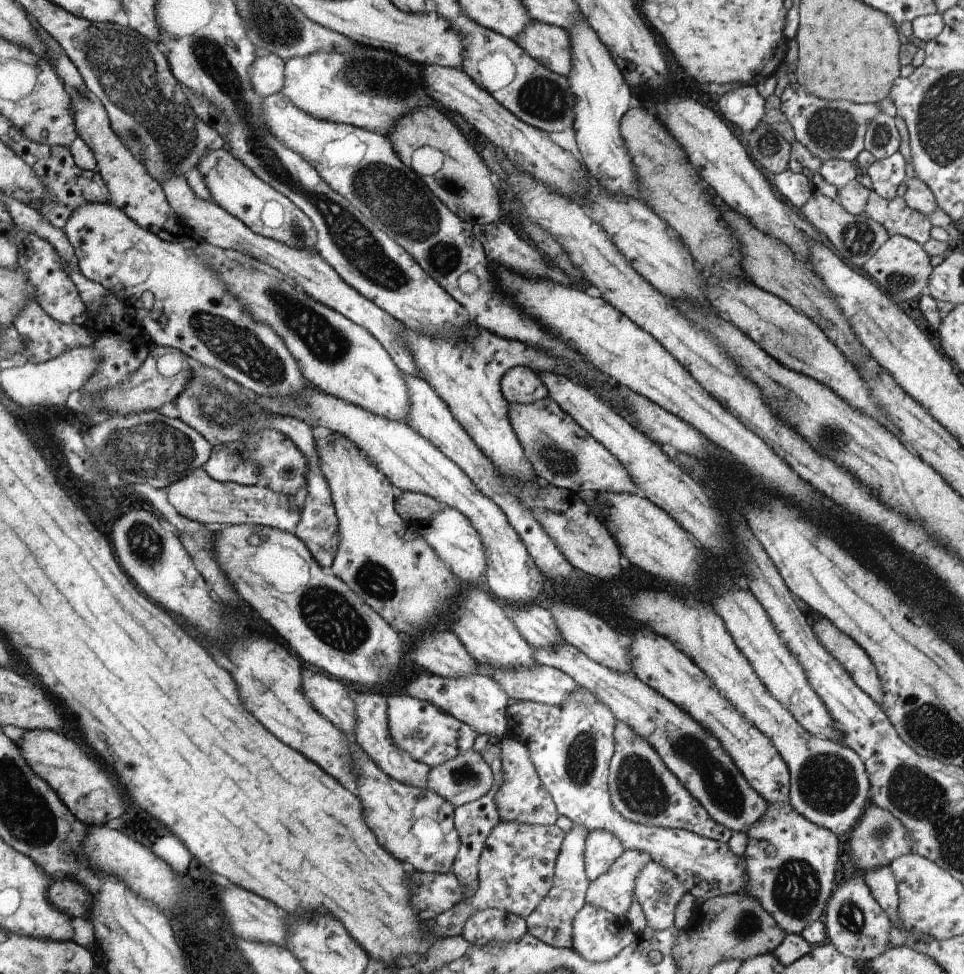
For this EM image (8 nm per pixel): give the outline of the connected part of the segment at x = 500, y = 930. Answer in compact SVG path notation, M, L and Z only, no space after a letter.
M487 909L472 915L463 926L463 937L471 944L484 946L491 940L517 941L526 933L525 919L514 919L502 909Z

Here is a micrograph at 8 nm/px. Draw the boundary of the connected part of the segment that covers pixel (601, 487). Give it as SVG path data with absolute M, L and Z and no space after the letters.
M549 396L533 403L508 403L508 406L510 424L526 458L543 482L571 491L594 490L596 494L639 493L636 484L620 461Z

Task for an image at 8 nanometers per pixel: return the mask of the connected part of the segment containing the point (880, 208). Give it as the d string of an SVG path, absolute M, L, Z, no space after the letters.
M872 191L865 211L886 229L888 236L902 235L921 245L931 237L933 226L929 217L910 208L902 197L885 199Z

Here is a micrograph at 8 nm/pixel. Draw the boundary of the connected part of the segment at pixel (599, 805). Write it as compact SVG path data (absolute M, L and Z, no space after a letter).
M580 687L580 691L576 691L573 694L571 699L566 699L562 701L559 705L551 705L546 703L537 703L534 701L517 701L516 704L512 704L512 706L507 707L507 732L508 734L512 734L512 730L514 728L518 729L520 734L518 734L518 740L520 742L526 744L529 750L529 755L536 769L537 775L540 777L542 784L546 787L546 790L552 795L554 804L557 806L557 811L560 815L566 815L570 820L573 820L573 824L581 824L582 827L586 827L589 832L594 831L596 829L604 830L611 832L611 835L620 839L620 842L624 845L625 850L637 850L642 851L648 854L648 856L652 857L652 861L655 863L660 864L664 868L671 870L674 873L674 876L678 879L678 882L683 883L684 888L687 890L688 893L692 893L696 899L705 900L719 897L720 895L729 895L732 893L738 893L747 882L746 876L746 861L743 856L738 856L730 850L730 847L727 843L723 843L722 841L718 842L714 839L709 839L699 834L693 833L692 831L687 831L686 829L665 829L662 827L652 827L650 825L643 825L638 824L632 821L629 821L625 818L624 815L620 814L613 806L611 801L611 792L609 789L609 766L611 763L612 755L615 751L615 744L614 744L614 737L613 737L613 730L615 726L615 716L613 712L610 710L608 705L600 702L592 692L588 689L584 689Z

